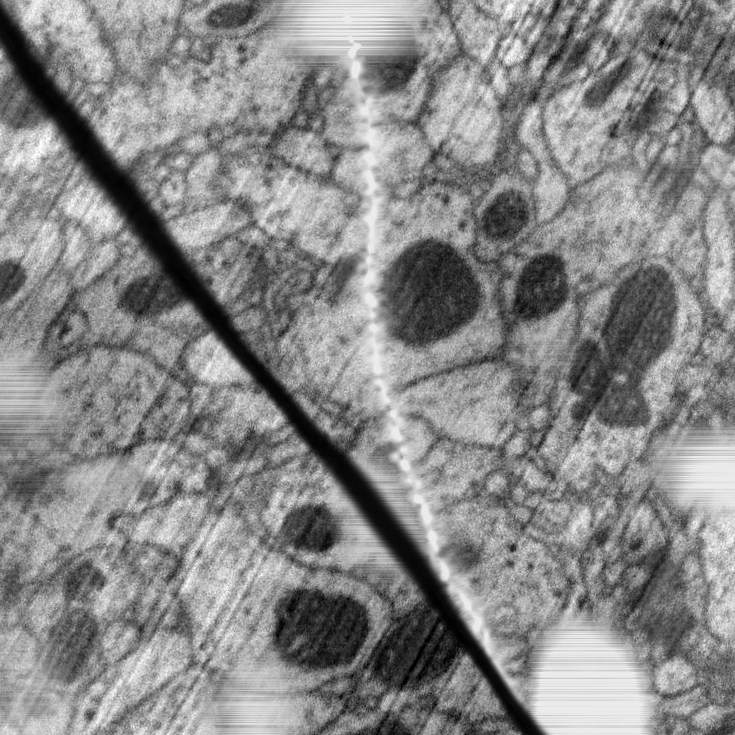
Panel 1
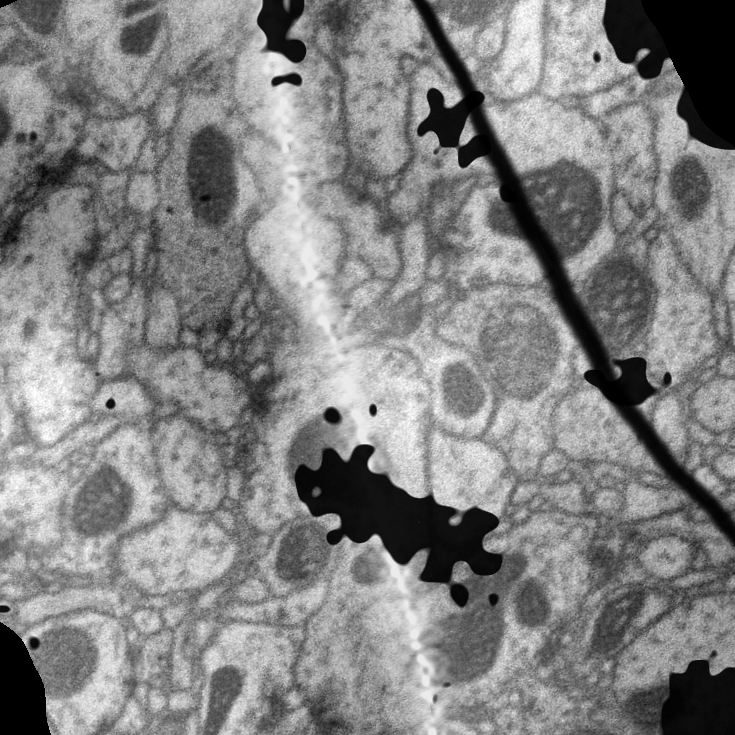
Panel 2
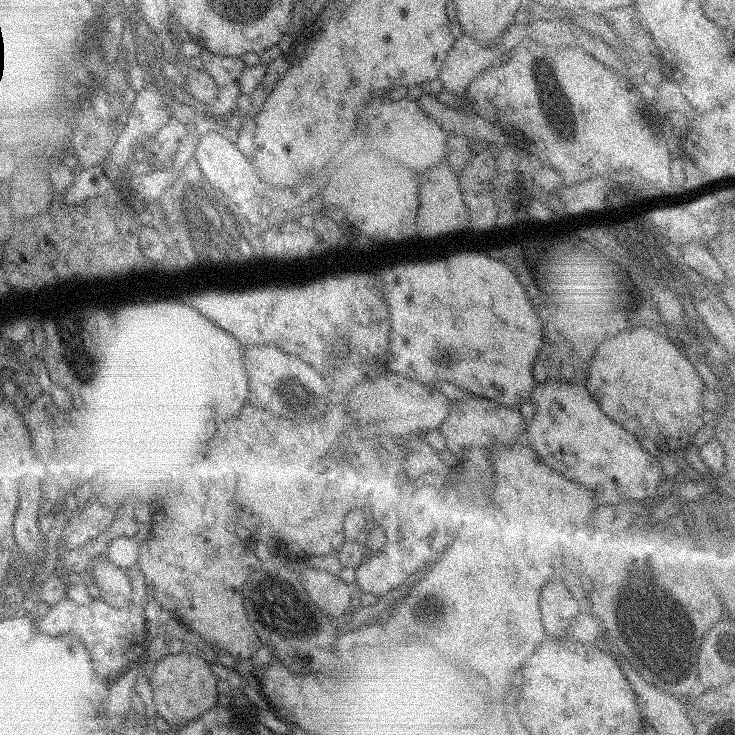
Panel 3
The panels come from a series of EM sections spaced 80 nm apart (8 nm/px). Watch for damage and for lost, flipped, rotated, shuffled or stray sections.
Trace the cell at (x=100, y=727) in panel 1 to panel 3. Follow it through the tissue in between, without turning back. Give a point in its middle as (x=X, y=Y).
(x=555, y=609)

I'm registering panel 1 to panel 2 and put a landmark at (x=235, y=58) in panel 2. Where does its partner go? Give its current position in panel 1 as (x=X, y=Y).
(x=65, y=361)

